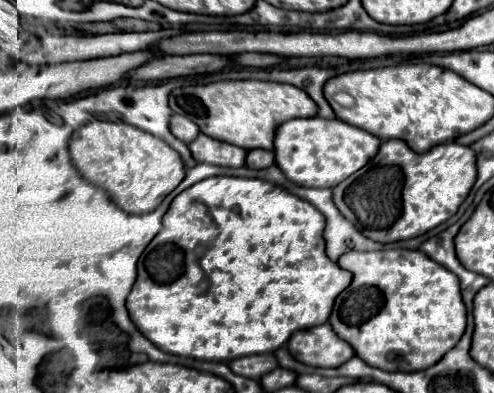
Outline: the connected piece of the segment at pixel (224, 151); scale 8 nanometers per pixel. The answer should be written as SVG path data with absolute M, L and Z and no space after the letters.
M199 134L197 140L193 140L189 144L189 150L197 162L215 164L215 166L231 166L231 168L243 166L245 154L247 154L247 150L243 150L243 148L209 138L205 134Z

